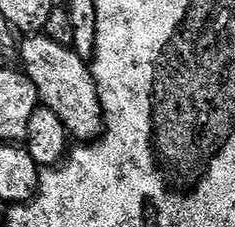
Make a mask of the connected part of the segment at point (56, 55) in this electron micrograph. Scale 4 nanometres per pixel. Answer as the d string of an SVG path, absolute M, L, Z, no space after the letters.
M33 33L22 38L19 48L20 66L35 85L38 100L57 114L74 140L96 140L106 126L107 113L101 107L94 68L72 46L59 44L44 33Z

